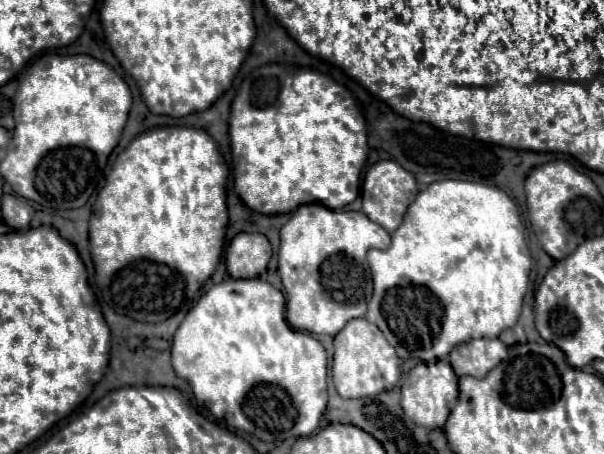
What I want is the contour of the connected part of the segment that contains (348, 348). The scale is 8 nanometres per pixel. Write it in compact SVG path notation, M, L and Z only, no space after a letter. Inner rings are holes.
M366 318L350 320L334 336L332 380L342 398L366 398L384 390L392 390L400 380L400 366L402 360L396 356L394 348L388 344L384 334Z

